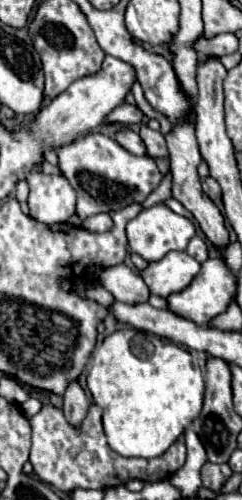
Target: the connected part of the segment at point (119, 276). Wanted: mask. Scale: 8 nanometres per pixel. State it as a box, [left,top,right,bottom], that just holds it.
[99,264,151,306]

